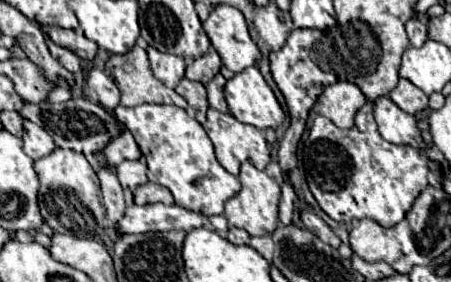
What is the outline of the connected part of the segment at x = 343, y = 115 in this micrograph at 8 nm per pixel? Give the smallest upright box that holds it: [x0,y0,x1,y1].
[313,81,367,129]

